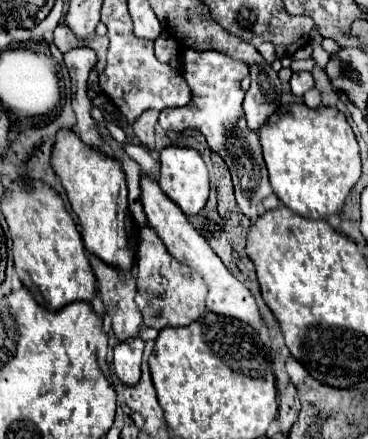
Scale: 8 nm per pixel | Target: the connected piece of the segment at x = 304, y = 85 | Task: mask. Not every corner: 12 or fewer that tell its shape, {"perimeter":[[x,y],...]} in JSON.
{"perimeter":[[310,71],[292,73],[292,93],[302,95],[314,87]]}

